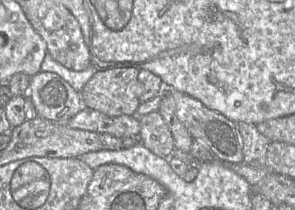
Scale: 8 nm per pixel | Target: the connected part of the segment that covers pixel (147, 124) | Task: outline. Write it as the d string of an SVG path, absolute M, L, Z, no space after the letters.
M158 110L139 117L139 121L140 143L154 154L170 158L175 149L174 138Z

